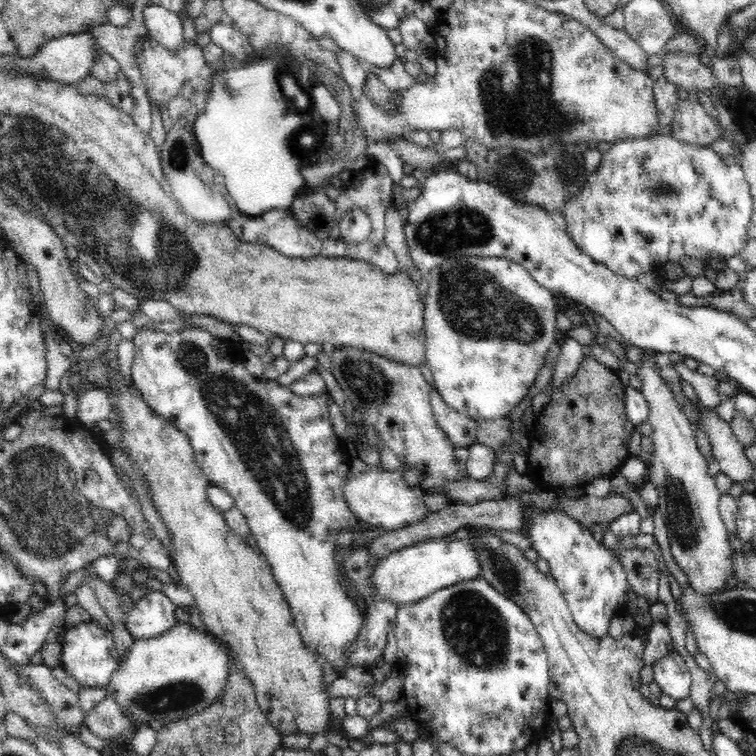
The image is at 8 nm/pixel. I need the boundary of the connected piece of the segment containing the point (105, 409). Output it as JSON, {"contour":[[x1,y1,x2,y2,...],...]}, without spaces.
{"contour":[[85,386,77,395,75,419,82,425,92,428,102,420,109,420,112,396,108,396,106,389]]}

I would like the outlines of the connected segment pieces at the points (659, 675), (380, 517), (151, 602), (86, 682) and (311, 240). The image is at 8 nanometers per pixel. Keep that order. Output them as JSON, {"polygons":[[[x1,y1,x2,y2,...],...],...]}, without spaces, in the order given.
{"polygons":[[[672,652,651,666,653,680,662,692,679,701,690,696,692,677,680,653]],[[373,468,366,472,349,472,341,485,341,494,355,518,362,523,367,522,371,528,388,532,400,530,412,522,422,522,429,514,424,503,428,494,419,485,408,485,398,471]],[[150,591,126,613,126,629,136,640,159,636,177,623,175,607,164,592]],[[81,622,75,626,65,626,62,638,62,657,60,666,79,682,81,687,103,688,110,675,118,668,119,654,115,647,113,634,105,627,89,622]],[[272,209,265,211,260,216,240,215,238,218,229,218,222,224,232,228,233,232,238,237,241,237,242,241,269,245,284,256,305,259,318,256,321,252,322,239,318,238,313,232,310,232,305,226,302,226,290,209,286,211]]]}

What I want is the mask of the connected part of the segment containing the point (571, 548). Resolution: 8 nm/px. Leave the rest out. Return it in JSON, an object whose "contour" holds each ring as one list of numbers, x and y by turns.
{"contour":[[529,509,523,526,532,548,550,566,551,578,562,591,578,628,594,637,603,636,614,612,626,611,631,590,619,552,606,547,592,530,560,511]]}

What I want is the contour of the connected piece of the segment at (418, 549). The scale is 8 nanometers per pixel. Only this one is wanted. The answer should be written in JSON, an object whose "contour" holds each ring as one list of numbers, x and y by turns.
{"contour":[[428,539,397,551,381,559,374,572,376,589,384,597,398,604,420,601,433,592,465,580,478,579,482,572,481,554,470,541,448,539]]}

